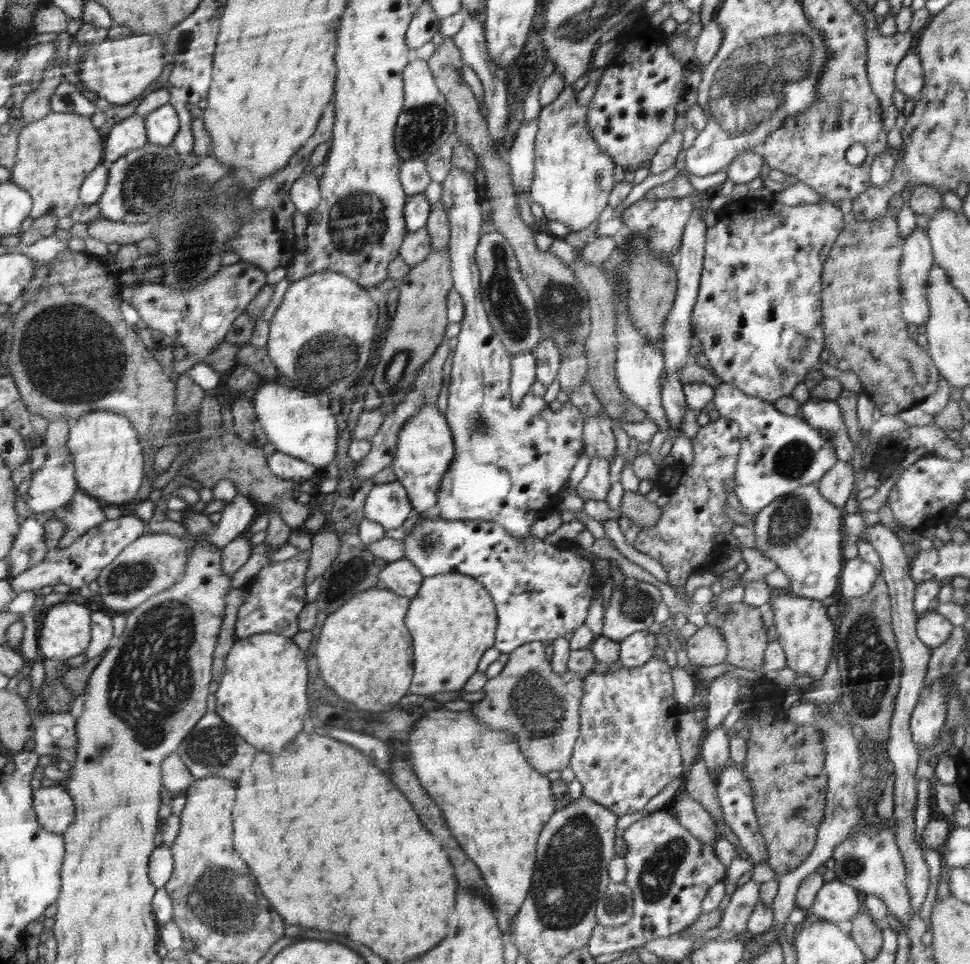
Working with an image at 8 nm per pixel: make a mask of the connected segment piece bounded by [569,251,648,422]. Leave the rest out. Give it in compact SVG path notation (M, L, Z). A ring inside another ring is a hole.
M582 251L576 256L576 260L569 266L573 269L577 280L589 292L590 309L592 311L592 332L585 344L585 358L588 361L587 376L590 386L595 392L596 398L603 406L605 413L614 421L623 422L640 422L647 417L647 412L636 406L632 401L625 397L625 394L619 389L616 375L616 350L618 350L618 341L615 335L615 301L617 290L609 281L602 266L595 264L586 264L582 260Z

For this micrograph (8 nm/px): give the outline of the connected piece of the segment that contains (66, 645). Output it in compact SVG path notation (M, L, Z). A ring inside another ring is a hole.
M80 601L49 608L38 639L45 658L64 660L85 652L90 642L90 610Z

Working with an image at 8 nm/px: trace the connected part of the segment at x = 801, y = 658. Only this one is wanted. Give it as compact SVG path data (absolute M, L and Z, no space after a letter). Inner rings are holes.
M790 590L789 593L772 593L768 600L775 619L774 628L778 633L778 644L784 649L786 655L786 667L795 670L798 676L810 676L814 678L810 688L822 678L828 666L828 658L834 646L836 630L832 619L826 616L826 607L819 600L812 600L802 595L797 595Z

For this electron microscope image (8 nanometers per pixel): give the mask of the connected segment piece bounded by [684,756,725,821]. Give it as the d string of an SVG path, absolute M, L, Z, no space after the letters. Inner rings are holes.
M701 756L696 757L694 765L690 767L686 780L687 794L699 802L716 820L725 820L717 795L716 781L708 775L706 763Z

